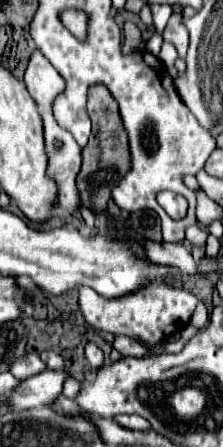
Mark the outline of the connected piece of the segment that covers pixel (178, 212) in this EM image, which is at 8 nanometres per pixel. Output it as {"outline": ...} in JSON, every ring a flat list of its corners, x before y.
{"outline":[[160,192,160,194,156,196,156,200,158,200,158,204,164,208,164,212,170,214,170,218,174,218,174,220,184,218,188,203,183,196,173,192]]}

